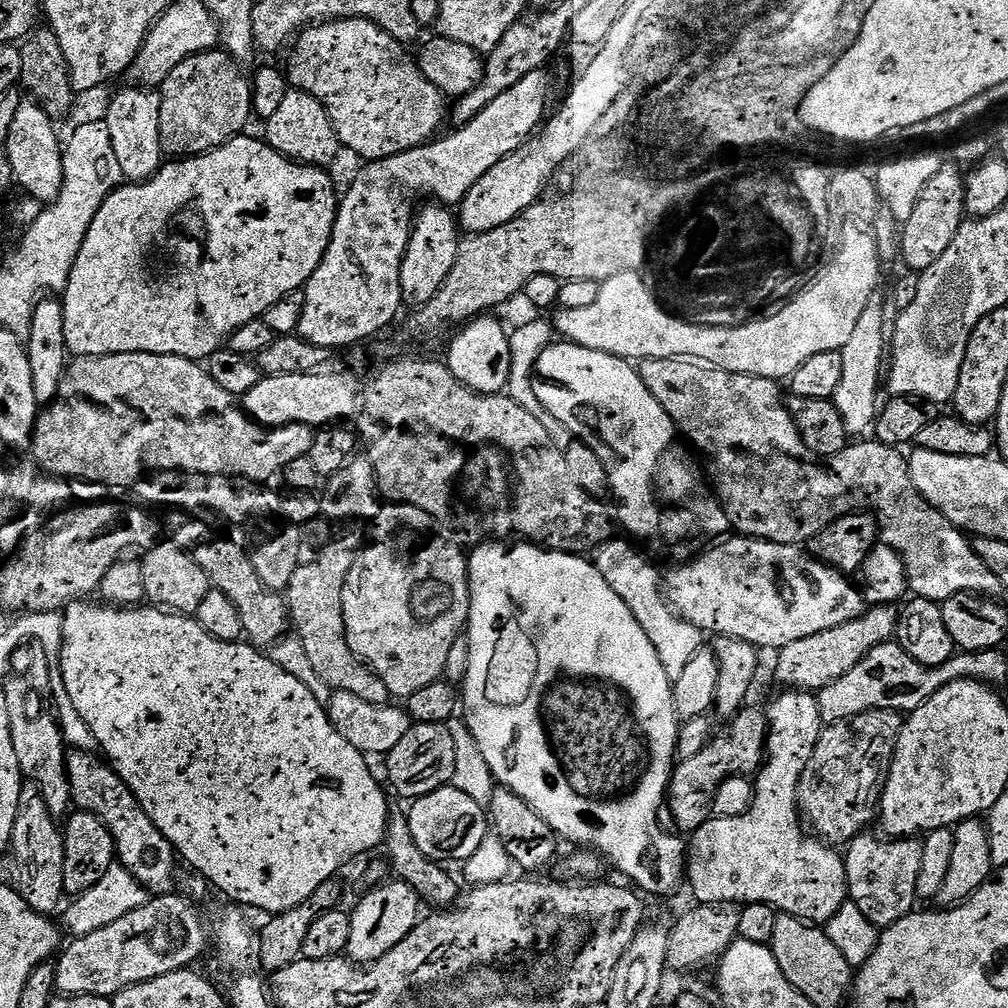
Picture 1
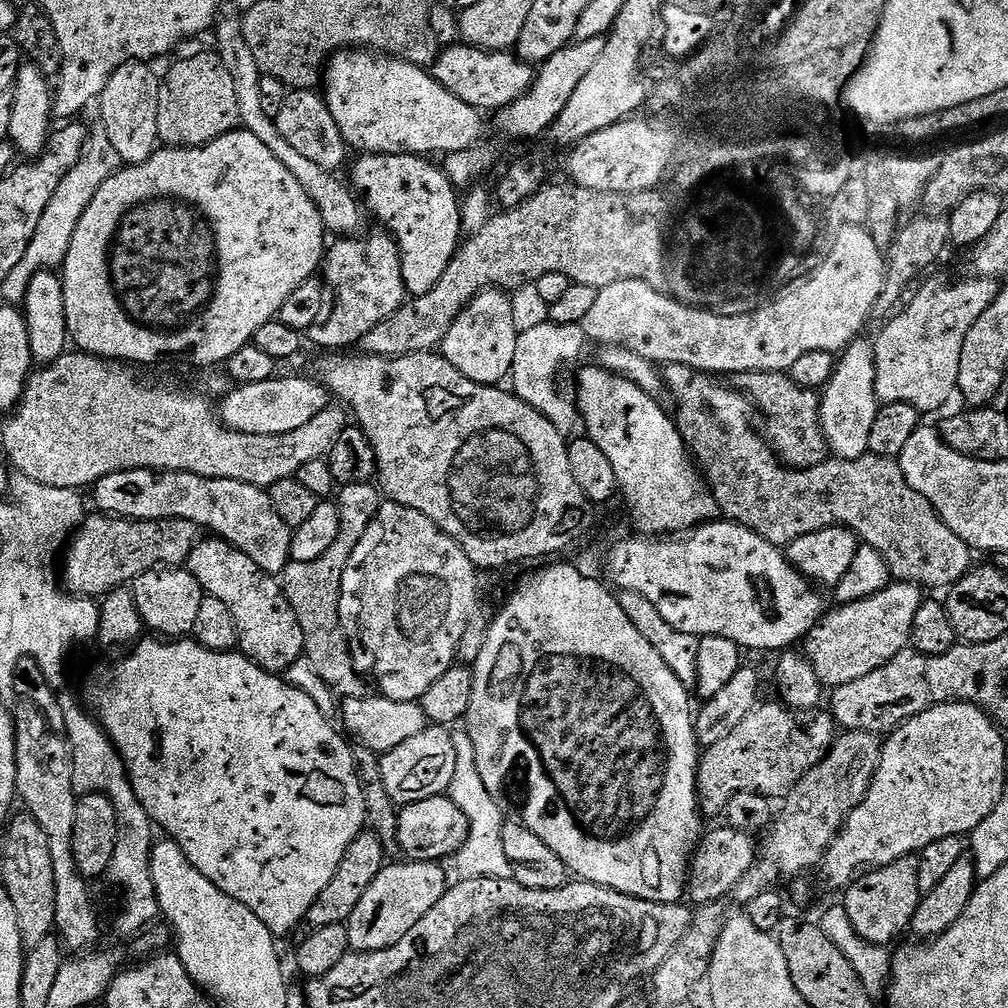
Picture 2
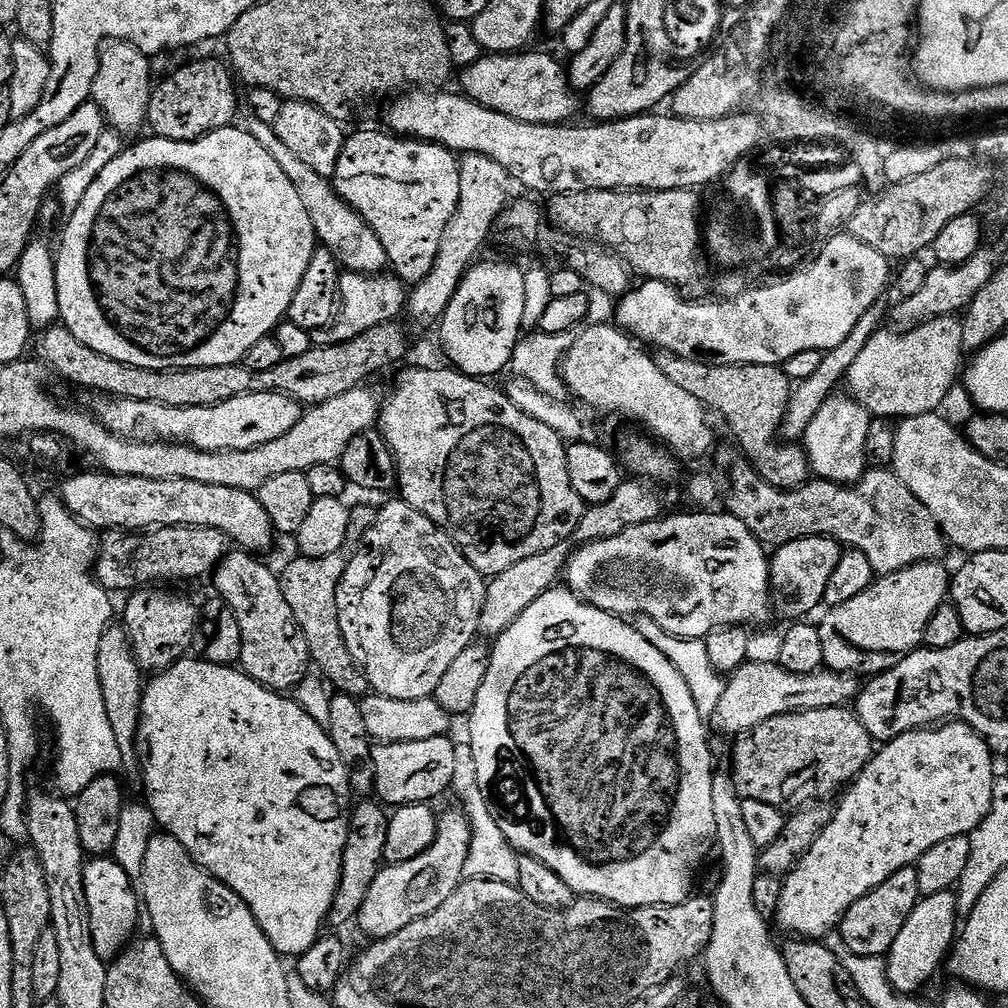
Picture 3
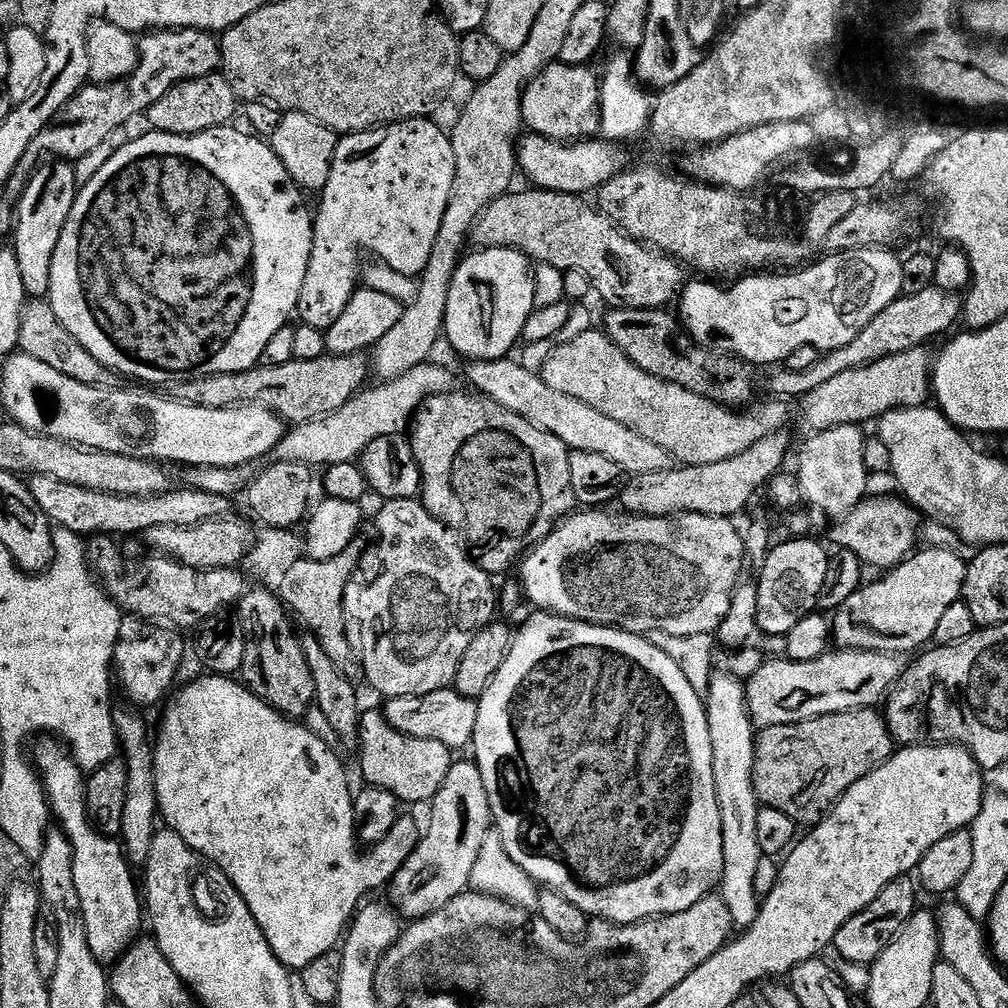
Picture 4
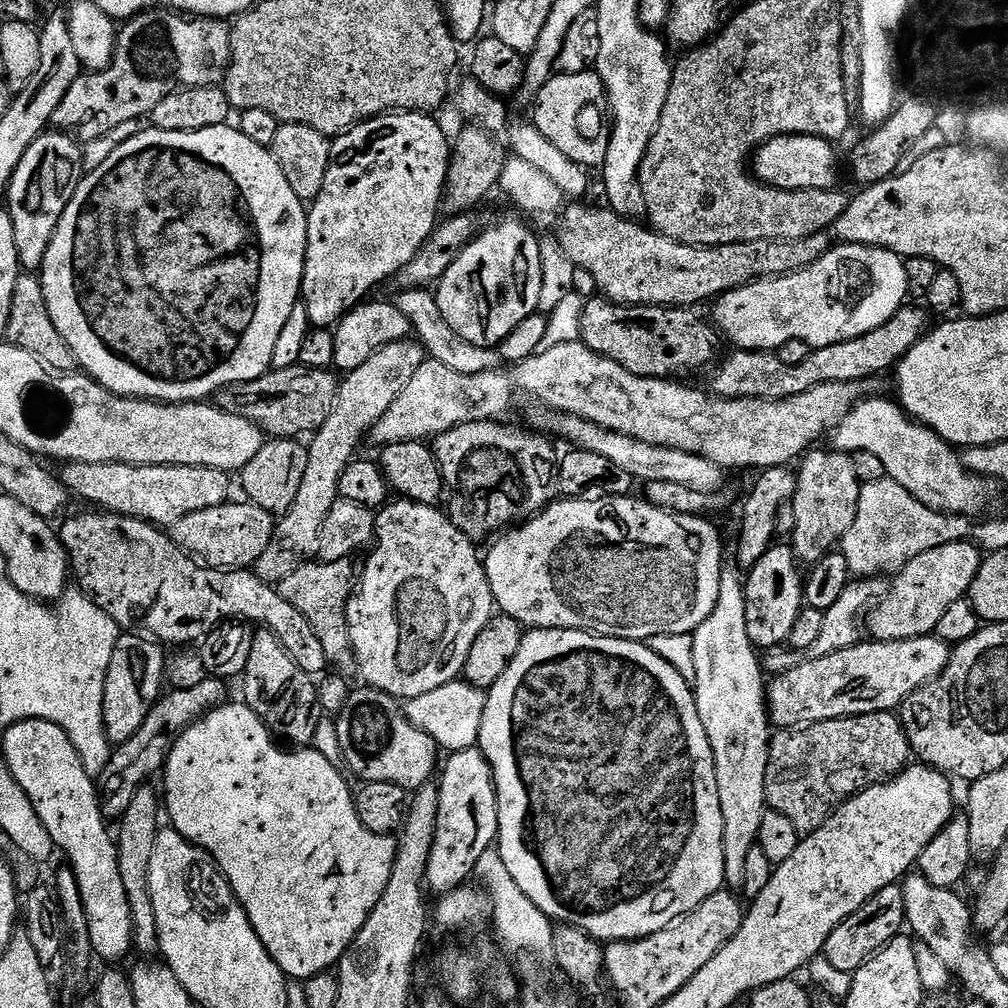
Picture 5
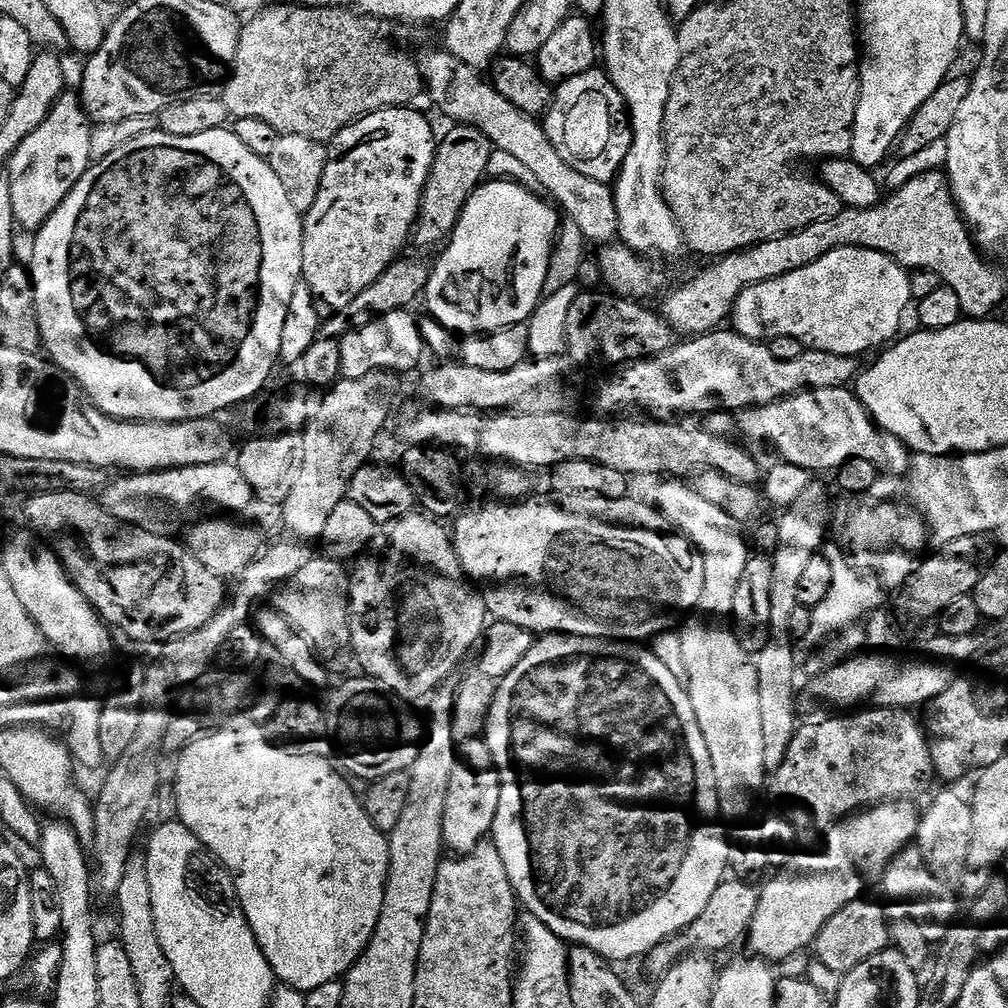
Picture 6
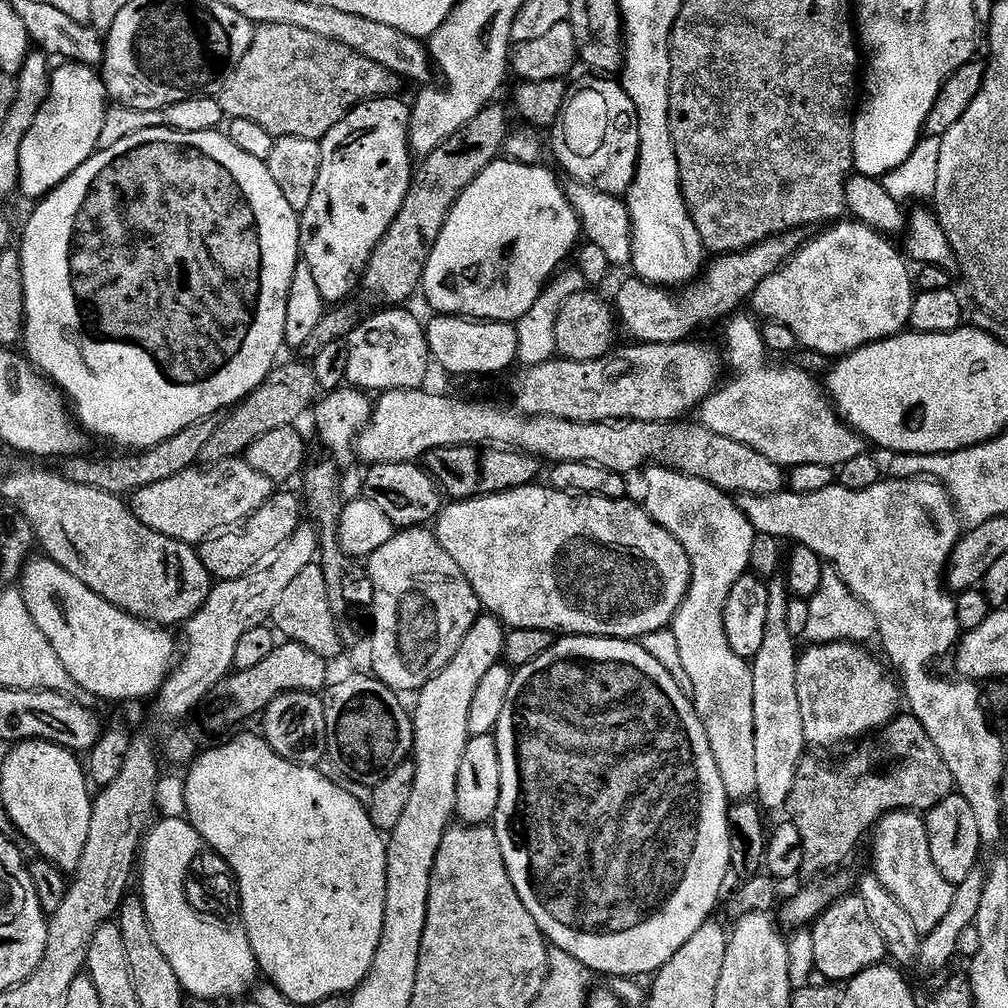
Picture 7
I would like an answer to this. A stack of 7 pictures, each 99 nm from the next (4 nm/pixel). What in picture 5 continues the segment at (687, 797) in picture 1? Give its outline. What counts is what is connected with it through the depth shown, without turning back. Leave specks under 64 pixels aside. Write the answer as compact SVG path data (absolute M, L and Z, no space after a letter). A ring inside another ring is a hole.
M895 711L847 716L841 720L827 720L795 730L780 730L771 737L768 745L768 765L764 775L767 807L778 814L786 814L786 818L794 822L801 834L807 834L823 826L851 796L857 796L870 786L882 784L903 772L912 759L912 747Z

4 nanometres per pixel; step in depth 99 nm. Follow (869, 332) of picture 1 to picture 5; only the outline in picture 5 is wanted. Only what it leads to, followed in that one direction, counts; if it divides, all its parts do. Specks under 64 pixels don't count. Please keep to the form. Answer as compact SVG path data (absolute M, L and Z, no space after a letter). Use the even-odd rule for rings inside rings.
M818 449L803 457L802 468L797 471L796 492L790 502L794 506L795 520L790 542L797 559L805 565L808 563L808 566L814 566L828 555L853 525L861 486L847 453Z

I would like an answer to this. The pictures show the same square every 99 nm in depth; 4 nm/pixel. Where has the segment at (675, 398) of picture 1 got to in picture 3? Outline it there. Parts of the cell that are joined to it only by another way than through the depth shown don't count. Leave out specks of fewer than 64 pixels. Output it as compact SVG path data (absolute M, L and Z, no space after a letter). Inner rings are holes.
M743 463L732 468L732 485L729 488L727 485L726 488L726 511L728 515L738 518L738 522L742 522L742 526L746 526L746 530L750 530L750 534L757 536L765 546L777 549L802 538L829 536L841 546L866 554L877 577L889 576L915 564L939 561L944 548L946 549L944 532L938 526L934 514L930 514L930 510L926 510L926 506L922 506L922 502L914 498L906 482L902 482L902 478L898 478L895 471L888 468L868 468L861 479L851 486L812 478L801 488L785 490L775 488L773 484L763 480L751 463Z

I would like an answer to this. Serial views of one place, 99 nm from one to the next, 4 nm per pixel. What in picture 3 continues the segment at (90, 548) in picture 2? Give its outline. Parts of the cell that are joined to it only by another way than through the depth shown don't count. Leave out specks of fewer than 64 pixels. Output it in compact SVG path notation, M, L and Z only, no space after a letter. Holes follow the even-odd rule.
M179 524L173 528L158 528L126 532L123 530L108 530L99 537L98 559L94 569L102 587L109 593L131 593L133 590L147 585L149 582L164 582L160 580L200 580L203 576L211 577L216 567L224 560L230 551L230 541L222 530L203 528L202 526L186 526Z

